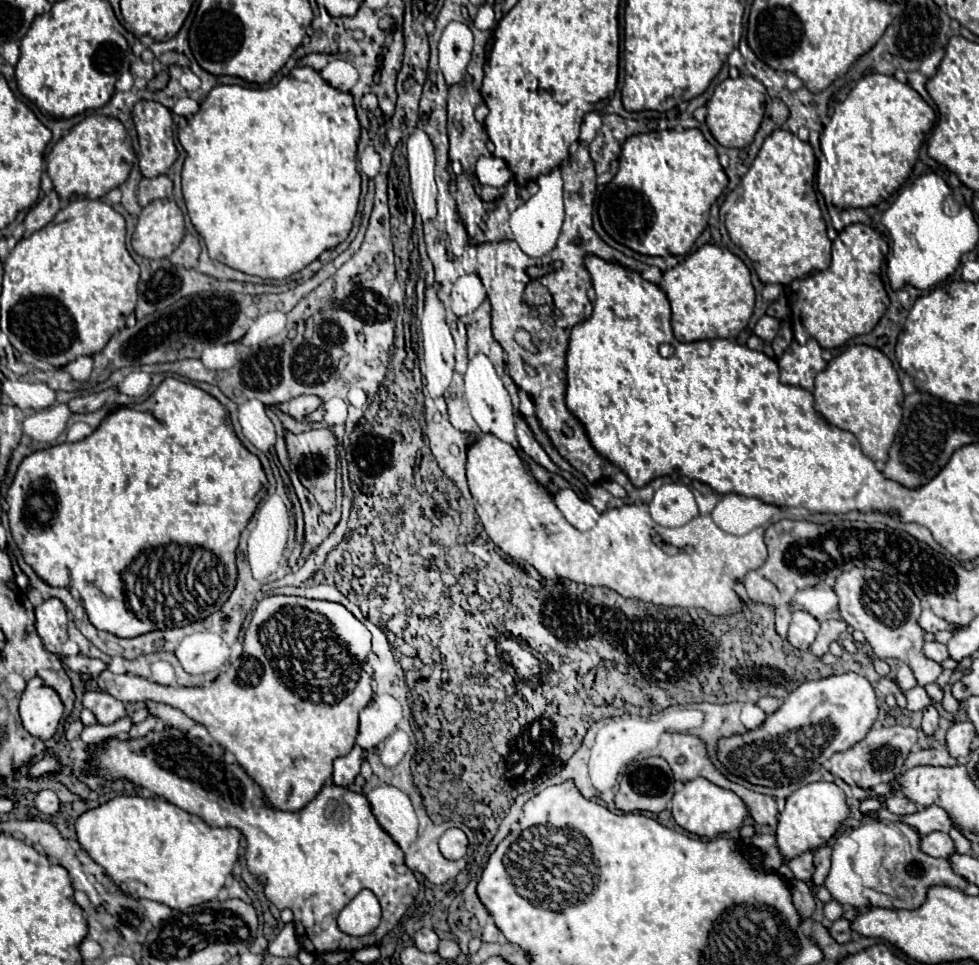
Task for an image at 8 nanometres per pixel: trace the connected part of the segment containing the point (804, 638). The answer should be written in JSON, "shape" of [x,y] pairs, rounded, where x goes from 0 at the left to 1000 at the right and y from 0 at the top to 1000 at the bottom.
{"shape":[[[815,632],[809,636],[809,645],[807,645],[807,653],[805,653],[805,665],[813,674],[825,674],[829,669],[829,665],[834,663],[836,653],[838,653],[836,642],[829,636]]]}

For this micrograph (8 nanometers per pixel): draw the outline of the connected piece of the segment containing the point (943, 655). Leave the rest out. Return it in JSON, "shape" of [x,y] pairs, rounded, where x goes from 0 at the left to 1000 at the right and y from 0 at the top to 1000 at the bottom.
{"shape":[[[946,665],[944,672],[942,672],[942,676],[944,676],[946,682],[950,682],[954,686],[964,686],[968,682],[968,674],[960,665]]]}

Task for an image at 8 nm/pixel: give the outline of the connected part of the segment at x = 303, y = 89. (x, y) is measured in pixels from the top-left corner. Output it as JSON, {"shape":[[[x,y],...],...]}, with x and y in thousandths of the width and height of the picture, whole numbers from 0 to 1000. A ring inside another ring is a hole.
{"shape":[[[300,70],[294,79],[290,79],[278,91],[249,91],[249,89],[221,89],[212,95],[210,104],[204,108],[204,114],[192,124],[192,128],[182,137],[182,145],[190,155],[190,166],[185,178],[186,201],[192,216],[192,224],[200,236],[200,240],[208,247],[212,255],[212,263],[217,269],[225,269],[235,278],[245,282],[253,282],[266,288],[290,290],[300,282],[306,282],[317,272],[321,272],[331,259],[345,255],[358,242],[366,205],[368,205],[368,179],[364,174],[364,155],[368,147],[368,126],[362,112],[362,102],[358,95],[349,95],[335,85],[321,73],[321,70]]]}

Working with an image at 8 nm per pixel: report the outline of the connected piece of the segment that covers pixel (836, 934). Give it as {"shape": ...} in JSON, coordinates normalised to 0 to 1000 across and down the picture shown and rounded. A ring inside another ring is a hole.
{"shape":[[[858,951],[858,953],[850,955],[850,960],[846,962],[846,966],[848,966],[848,970],[850,970],[856,978],[862,978],[862,976],[868,974],[868,968],[870,968],[870,964],[868,964],[868,955],[862,953],[862,951]]]}

